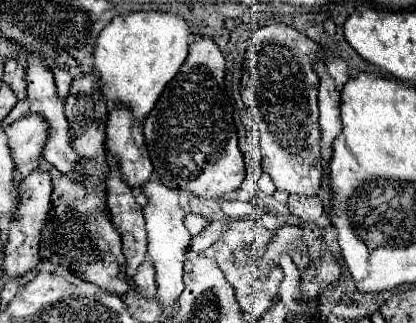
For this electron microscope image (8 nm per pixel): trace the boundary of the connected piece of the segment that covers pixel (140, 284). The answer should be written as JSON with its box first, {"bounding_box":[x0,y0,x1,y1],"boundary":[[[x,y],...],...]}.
{"bounding_box":[135,262,157,300],"boundary":[[[151,262],[139,266],[135,274],[135,284],[139,290],[139,298],[143,300],[157,300],[157,282],[155,282],[155,268]]]}

